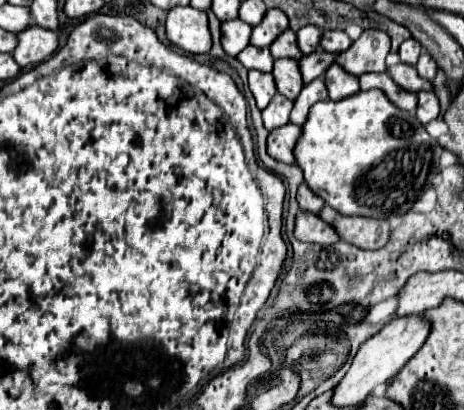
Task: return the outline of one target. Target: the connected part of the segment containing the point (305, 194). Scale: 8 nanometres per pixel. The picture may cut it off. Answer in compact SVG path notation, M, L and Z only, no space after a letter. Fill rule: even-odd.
M305 184L299 186L297 202L299 202L301 210L307 210L307 212L313 212L313 214L319 214L319 210L321 210L323 204L325 204L325 202L321 202L321 198L317 198L317 196L309 190L309 186L305 186Z

